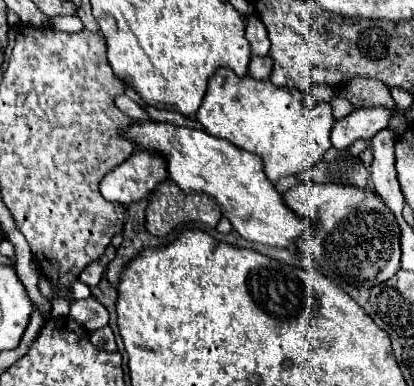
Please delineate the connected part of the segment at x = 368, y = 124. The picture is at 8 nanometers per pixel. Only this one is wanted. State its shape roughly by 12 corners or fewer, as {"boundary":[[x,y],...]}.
{"boundary":[[360,108],[338,120],[330,140],[348,150],[388,126],[396,108]]}

